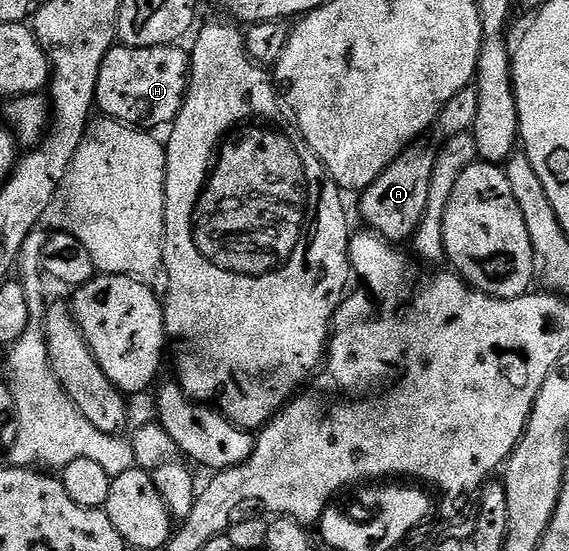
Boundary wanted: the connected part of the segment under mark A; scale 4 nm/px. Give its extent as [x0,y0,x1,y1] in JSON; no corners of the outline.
[359,86,478,245]

